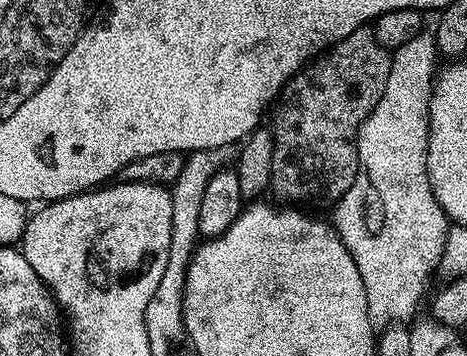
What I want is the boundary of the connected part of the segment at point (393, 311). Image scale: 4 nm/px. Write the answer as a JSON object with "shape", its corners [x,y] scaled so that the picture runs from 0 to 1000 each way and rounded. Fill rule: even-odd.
{"shape":[[[923,87],[884,98],[872,121],[861,121],[842,143],[833,233],[824,233],[824,256],[816,278],[807,278],[807,301],[799,301],[769,362],[769,478],[756,503],[756,525],[747,525],[734,556],[713,576],[713,640],[730,683],[739,683],[747,716],[756,716],[764,761],[773,761],[790,885],[812,919],[880,902],[878,890],[895,874],[897,854],[906,846],[906,820],[923,789],[923,772],[927,784],[927,770],[940,753],[940,730],[953,699],[961,615],[927,548],[914,489],[914,315],[936,213],[931,160],[936,163],[931,98]]]}

